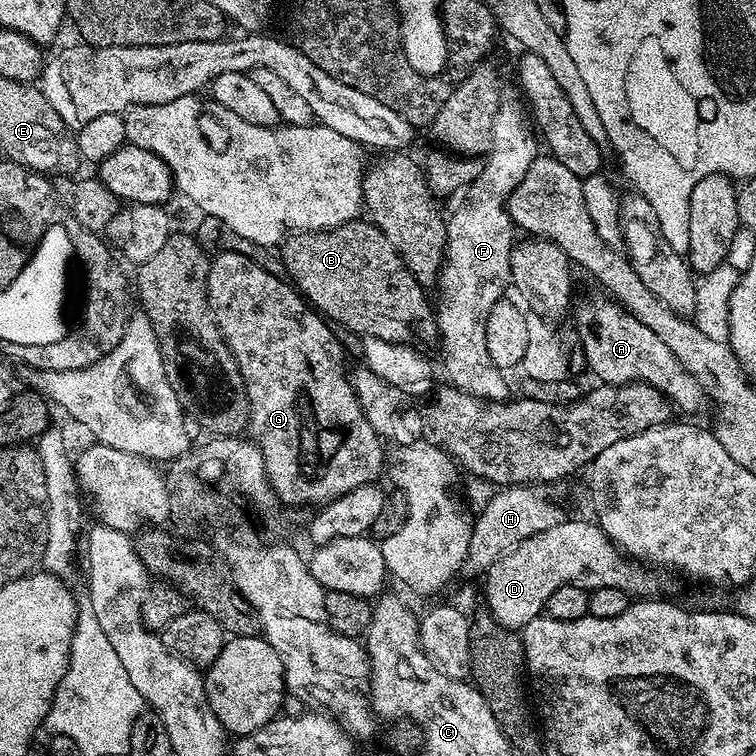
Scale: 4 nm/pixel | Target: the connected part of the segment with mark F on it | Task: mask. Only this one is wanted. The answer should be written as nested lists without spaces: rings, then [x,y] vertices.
[[[501,99],[494,115],[493,138],[483,161],[480,175],[467,189],[468,201],[453,216],[447,217],[448,237],[444,251],[444,267],[440,269],[438,289],[440,305],[435,305],[438,345],[444,351],[444,368],[451,387],[474,394],[483,400],[509,399],[505,373],[490,358],[486,350],[486,318],[500,300],[505,299],[504,287],[509,287],[510,254],[514,243],[514,225],[508,213],[508,196],[526,170],[536,160],[538,132],[530,119],[523,99]]]

